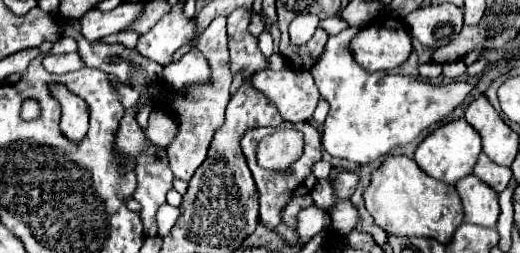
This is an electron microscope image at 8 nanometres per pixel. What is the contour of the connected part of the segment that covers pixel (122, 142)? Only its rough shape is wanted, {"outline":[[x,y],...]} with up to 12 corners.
{"outline":[[127,110],[115,134],[115,152],[135,158],[147,236],[157,234],[155,214],[173,188],[167,154],[157,154]]}

